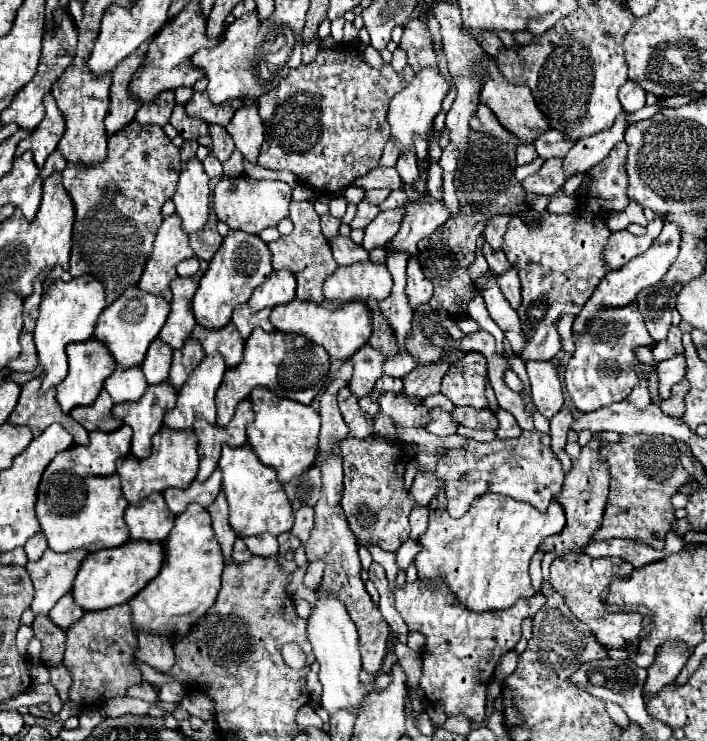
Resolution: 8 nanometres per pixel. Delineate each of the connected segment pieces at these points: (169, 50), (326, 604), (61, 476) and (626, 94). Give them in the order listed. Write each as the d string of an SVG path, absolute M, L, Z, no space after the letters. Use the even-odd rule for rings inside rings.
M191 1L191 5L187 5L183 13L179 13L169 25L165 25L163 31L155 37L155 41L151 41L143 65L131 79L131 93L139 97L143 103L147 103L153 101L161 91L167 89L173 91L177 87L193 87L195 81L203 77L203 69L195 69L195 65L191 65L191 57L203 47L211 49L211 43L215 47L217 41L221 41L221 37L219 39L207 37L205 17L199 17L199 9L195 9L195 1Z
M319 587L315 589L317 601L311 609L311 615L307 619L307 639L313 647L313 655L321 665L319 679L323 683L323 695L321 695L321 707L327 713L335 713L339 709L349 709L353 713L359 713L359 707L365 699L365 689L359 681L359 669L361 669L361 655L359 655L359 637L357 629L345 609L345 605L335 595L323 595Z
M125 425L115 433L89 433L89 445L75 445L59 453L43 473L37 499L37 517L41 531L53 551L65 553L73 549L99 551L129 541L123 513L127 499L121 493L115 461L129 453L131 429Z
M627 81L621 89L619 89L619 101L623 105L623 109L627 113L633 113L633 111L639 111L645 107L645 91L635 85L635 81Z

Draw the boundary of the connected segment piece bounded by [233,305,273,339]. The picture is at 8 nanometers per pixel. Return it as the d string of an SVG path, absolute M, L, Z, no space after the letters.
M239 305L237 309L235 309L235 313L233 313L233 323L235 323L235 327L239 329L239 333L243 335L243 339L247 339L249 335L251 335L251 331L253 331L253 327L263 327L265 331L273 331L273 327L271 327L271 323L269 323L269 313L267 313L269 309L263 309L263 311L259 311L259 313L251 313L251 309L249 309L249 305Z

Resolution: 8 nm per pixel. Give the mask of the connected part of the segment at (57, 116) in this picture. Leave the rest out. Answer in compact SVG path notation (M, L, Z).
M47 93L47 97L43 99L43 105L45 105L45 111L47 111L45 119L35 127L31 137L23 139L17 145L17 151L15 151L17 157L23 155L25 151L31 151L37 167L43 167L45 159L57 149L59 137L63 135L63 129L65 129L63 115L59 113L59 107L55 105L55 97L51 93Z

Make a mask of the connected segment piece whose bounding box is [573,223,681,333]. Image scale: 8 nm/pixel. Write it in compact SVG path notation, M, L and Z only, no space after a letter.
M665 223L661 235L653 241L651 249L647 249L647 253L631 259L627 265L623 265L623 269L615 269L615 273L607 273L607 277L599 283L599 287L595 289L595 293L591 295L591 299L585 303L583 311L577 315L575 323L573 323L573 331L575 333L583 333L589 317L593 317L599 309L603 307L623 307L623 305L629 305L635 301L637 293L643 289L643 287L653 287L657 285L663 275L667 273L667 269L673 265L677 253L679 253L679 241L681 241L681 233L679 233L679 225L673 225L673 223Z

